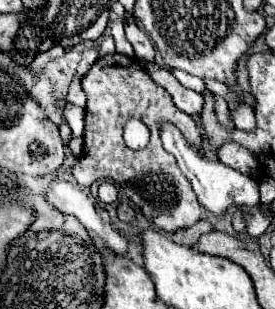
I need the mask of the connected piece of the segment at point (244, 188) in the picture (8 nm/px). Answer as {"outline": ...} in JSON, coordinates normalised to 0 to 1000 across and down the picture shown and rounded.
{"outline":[[[585,408],[585,453],[593,453],[593,479],[607,492],[622,492],[636,511],[644,511],[644,531],[658,544],[658,557],[695,583],[702,595],[702,615],[716,628],[716,644],[735,670],[760,686],[775,686],[789,706],[811,706],[818,699],[818,680],[869,647],[869,667],[876,660],[913,660],[913,647],[935,641],[942,615],[927,602],[927,583],[804,531],[804,524],[767,524],[760,511],[724,511],[716,492],[680,472],[665,434],[636,414],[636,408]]]}

